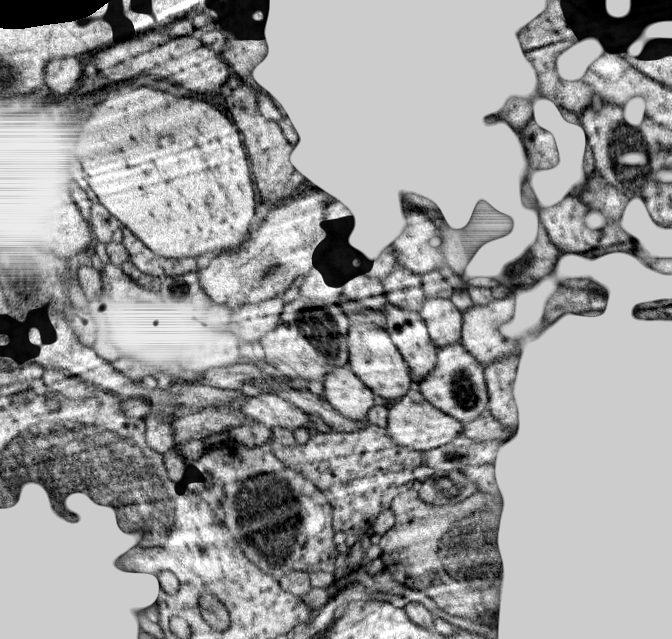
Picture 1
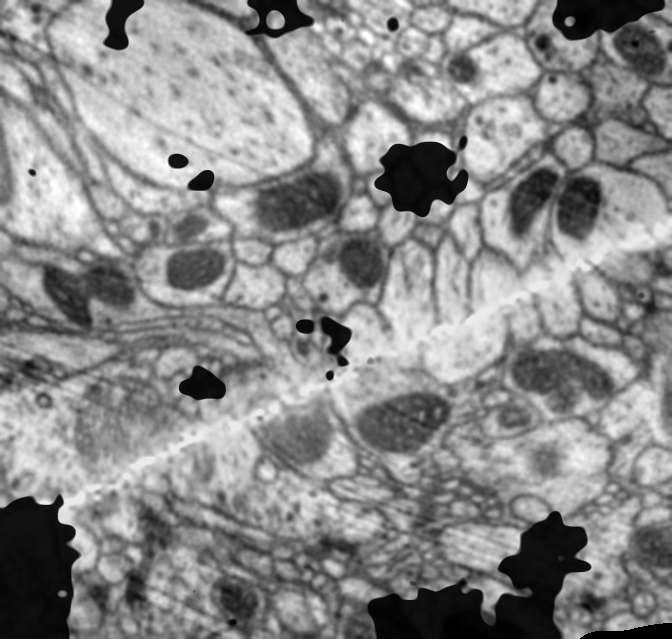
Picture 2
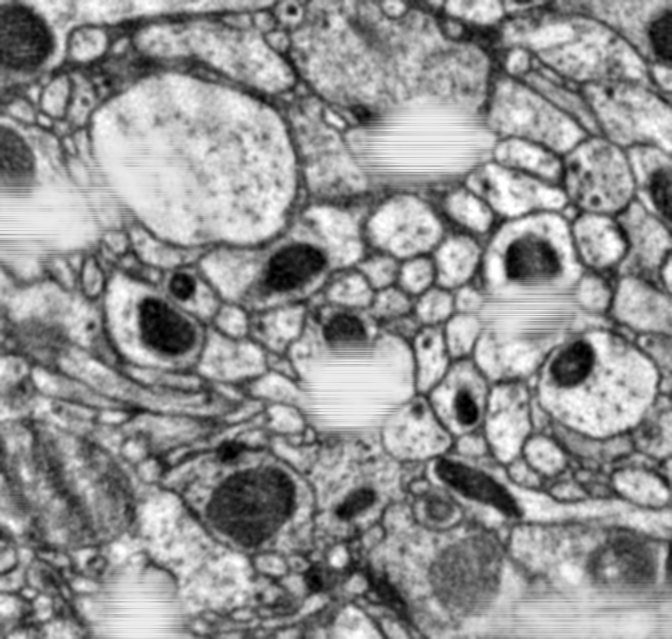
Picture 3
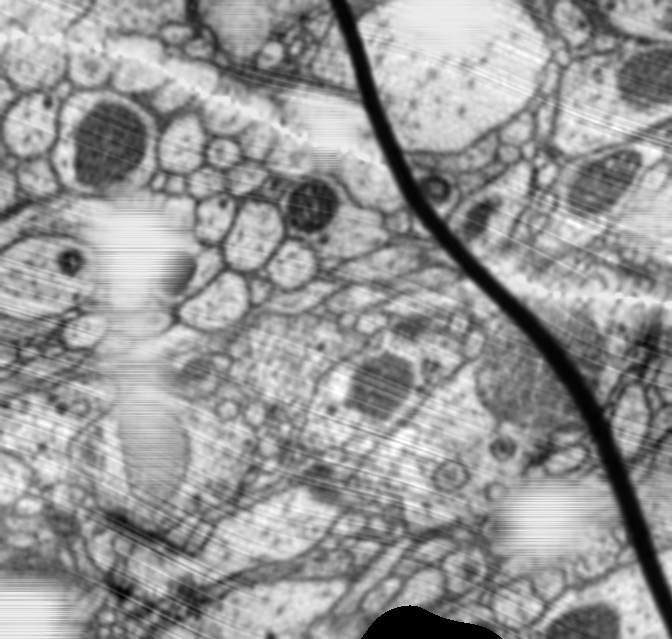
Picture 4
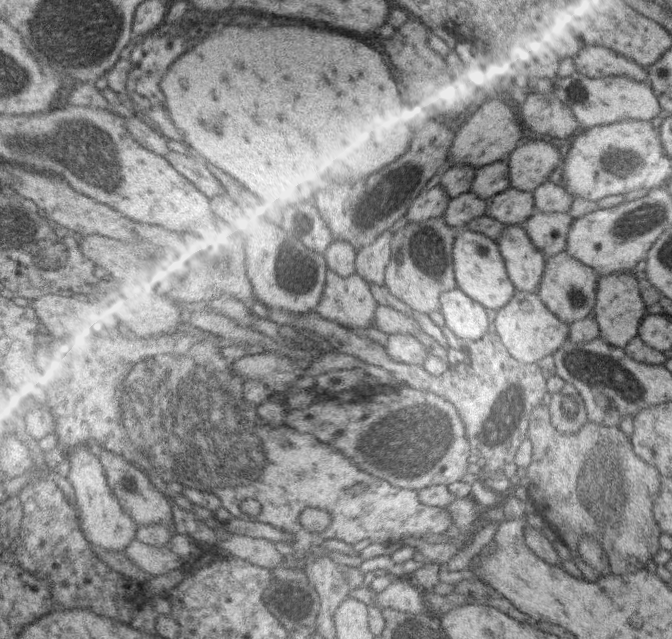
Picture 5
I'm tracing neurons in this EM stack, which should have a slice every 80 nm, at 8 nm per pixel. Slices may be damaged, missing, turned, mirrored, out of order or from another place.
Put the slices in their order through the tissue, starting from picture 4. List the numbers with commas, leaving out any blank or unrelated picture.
4, 1, 3, 5, 2

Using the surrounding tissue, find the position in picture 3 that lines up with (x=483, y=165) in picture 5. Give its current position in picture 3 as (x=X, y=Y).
(x=400, y=261)

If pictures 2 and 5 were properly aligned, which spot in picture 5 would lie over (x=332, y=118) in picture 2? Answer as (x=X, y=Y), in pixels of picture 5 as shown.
(x=446, y=117)

